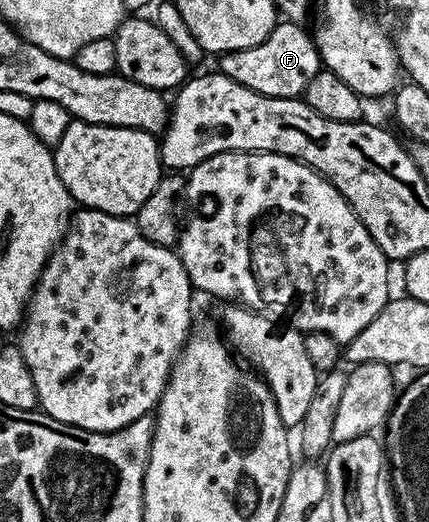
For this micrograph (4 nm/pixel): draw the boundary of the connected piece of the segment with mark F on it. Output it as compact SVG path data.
M290 21L276 22L271 36L261 45L240 51L224 51L218 56L218 70L225 77L245 85L262 95L298 99L306 92L309 81L321 70L319 51L306 26Z

